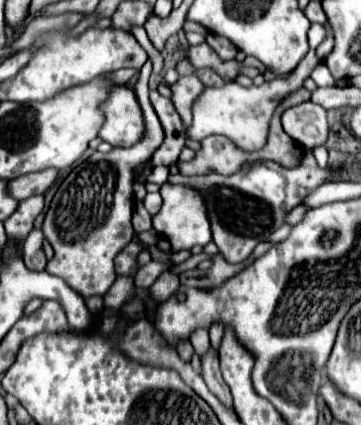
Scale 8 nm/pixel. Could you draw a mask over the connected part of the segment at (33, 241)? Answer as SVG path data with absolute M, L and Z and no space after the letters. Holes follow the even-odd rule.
M41 228L33 229L26 241L22 243L22 257L24 264L28 269L32 271L44 271L46 264L48 262L44 251L43 251L43 242L45 240L44 234ZM38 259L38 263L36 263Z

